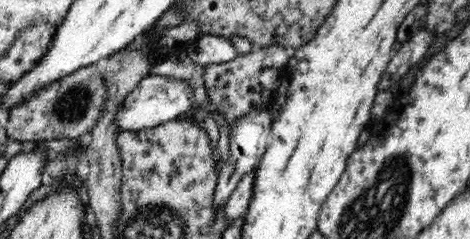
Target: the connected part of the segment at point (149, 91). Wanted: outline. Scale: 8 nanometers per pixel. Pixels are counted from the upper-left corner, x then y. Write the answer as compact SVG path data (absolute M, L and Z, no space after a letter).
M152 75L139 82L135 90L131 90L117 114L120 130L146 129L160 125L162 122L181 117L193 106L195 90L189 81L174 77Z

